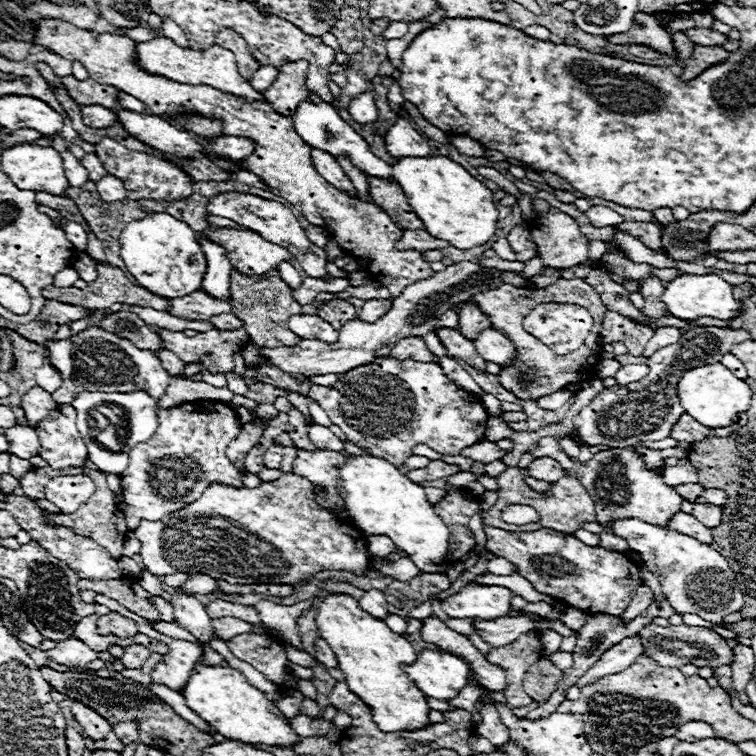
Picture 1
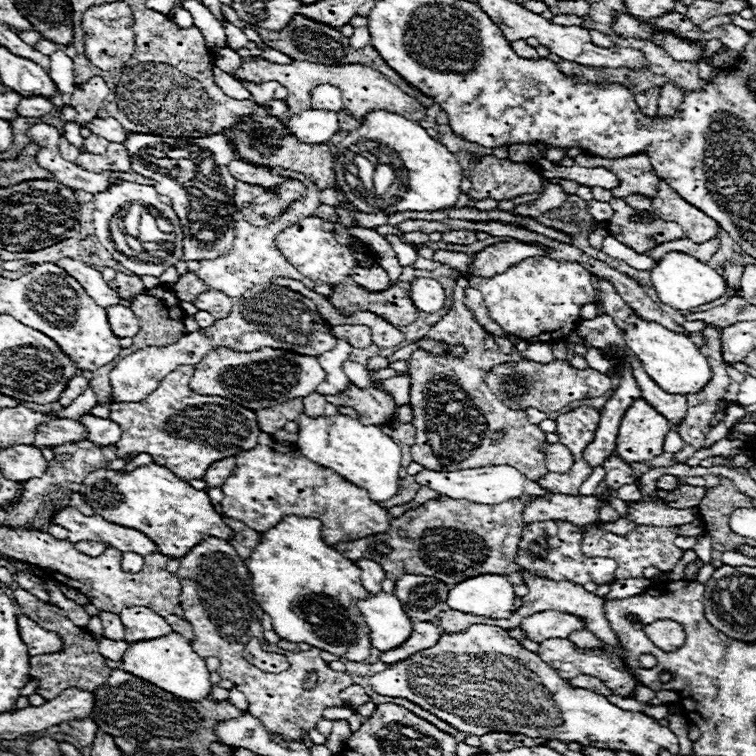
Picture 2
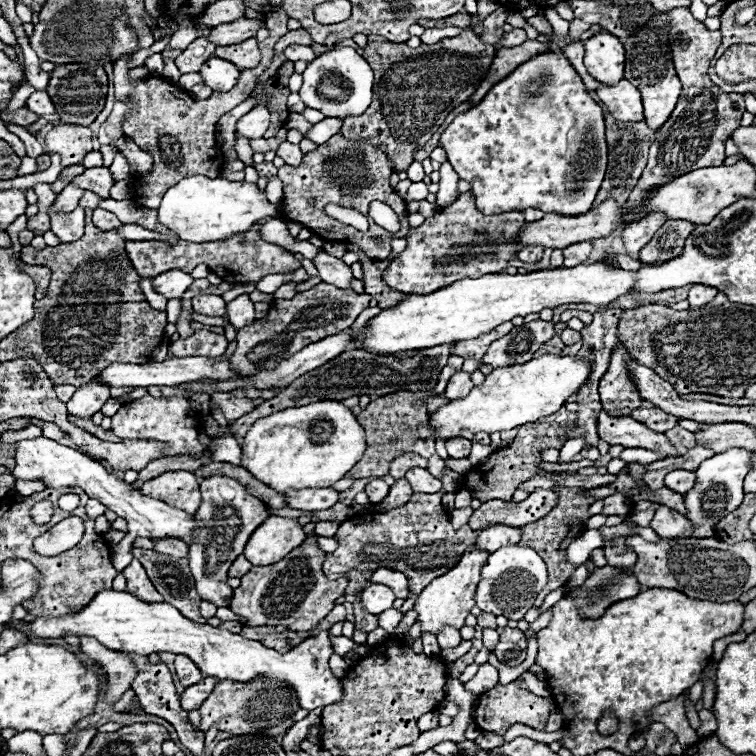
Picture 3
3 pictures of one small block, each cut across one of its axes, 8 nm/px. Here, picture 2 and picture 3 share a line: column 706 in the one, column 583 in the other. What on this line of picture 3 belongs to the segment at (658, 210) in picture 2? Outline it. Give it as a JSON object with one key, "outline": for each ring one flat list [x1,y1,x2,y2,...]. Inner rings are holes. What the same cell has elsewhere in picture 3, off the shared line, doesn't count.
{"outline":[[604,200,596,210,590,210,584,216,558,216,558,214,546,214,540,222,532,222,526,224,524,228,520,228,520,244,528,246,528,244,536,244,536,246,544,246,544,248,566,248,568,244,576,244,576,242,590,242,594,238,604,238,608,236,612,230,616,230,622,224,622,208,616,204,616,200]]}

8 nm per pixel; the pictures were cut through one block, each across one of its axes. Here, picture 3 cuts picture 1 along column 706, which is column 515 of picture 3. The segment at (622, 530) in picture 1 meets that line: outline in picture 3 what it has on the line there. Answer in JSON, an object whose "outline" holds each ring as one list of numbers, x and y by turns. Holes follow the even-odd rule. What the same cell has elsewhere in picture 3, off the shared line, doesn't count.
{"outline":[[514,544,500,548,488,556,486,564,482,566,474,600,482,612,492,612,494,616,506,616,508,620,522,620,524,614,532,608,538,592,546,586,546,582,548,572,542,558,532,548]]}

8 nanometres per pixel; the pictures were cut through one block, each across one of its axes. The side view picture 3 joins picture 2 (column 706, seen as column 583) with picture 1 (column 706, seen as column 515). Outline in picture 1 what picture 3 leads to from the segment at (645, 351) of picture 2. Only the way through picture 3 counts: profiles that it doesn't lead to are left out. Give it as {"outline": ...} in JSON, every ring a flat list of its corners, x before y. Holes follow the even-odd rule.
{"outline":[[716,362,716,364,706,364,684,372,684,376,678,382,678,396,680,396,680,402,684,404,684,410,696,422,700,422,706,428,715,429,732,426,734,416,750,408,752,390,744,380,736,378,726,366]]}

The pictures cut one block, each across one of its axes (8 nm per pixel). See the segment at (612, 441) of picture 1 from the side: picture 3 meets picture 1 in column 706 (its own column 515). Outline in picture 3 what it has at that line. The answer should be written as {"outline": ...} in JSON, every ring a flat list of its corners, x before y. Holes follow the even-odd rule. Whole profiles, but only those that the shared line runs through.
{"outline":[[534,320,522,324,520,330,518,326,514,326,512,332,508,332,508,336,502,336,500,340,490,344,484,356,484,364,490,364,492,368,502,368,508,364,524,364,532,360,532,354,552,336,554,322]]}

